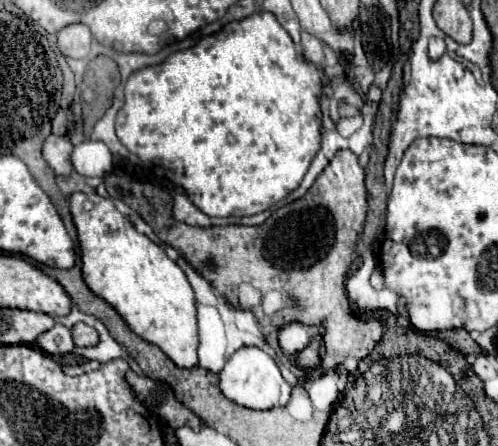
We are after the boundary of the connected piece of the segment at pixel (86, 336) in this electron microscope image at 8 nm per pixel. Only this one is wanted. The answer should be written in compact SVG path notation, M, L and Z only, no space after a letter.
M76 323L72 327L72 337L74 337L74 343L78 347L90 347L90 345L96 345L100 341L98 331L86 323Z

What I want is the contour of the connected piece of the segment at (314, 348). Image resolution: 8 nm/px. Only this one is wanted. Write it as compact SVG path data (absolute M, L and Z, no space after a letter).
M312 339L312 343L310 343L304 351L300 351L300 355L298 355L298 363L300 363L300 367L308 367L308 369L316 367L316 365L320 363L318 349L320 349L318 339Z

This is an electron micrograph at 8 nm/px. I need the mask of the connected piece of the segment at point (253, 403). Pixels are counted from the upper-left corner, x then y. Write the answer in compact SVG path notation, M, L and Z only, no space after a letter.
M240 347L238 351L234 351L224 369L220 371L220 391L234 403L242 405L242 407L248 407L248 409L272 409L276 407L278 403L280 405L286 405L288 401L288 395L290 395L290 383L286 381L286 387L282 385L282 375L280 375L280 369L276 365L276 361L264 353L260 347Z

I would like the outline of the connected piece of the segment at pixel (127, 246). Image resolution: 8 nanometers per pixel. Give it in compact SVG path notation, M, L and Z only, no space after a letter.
M74 193L70 197L70 213L78 229L78 241L82 249L82 275L94 295L108 301L148 343L158 345L178 367L198 365L198 327L196 327L196 301L194 291L184 275L184 271L158 247L150 237L138 233L134 225L114 207L112 199L100 197L98 193Z

